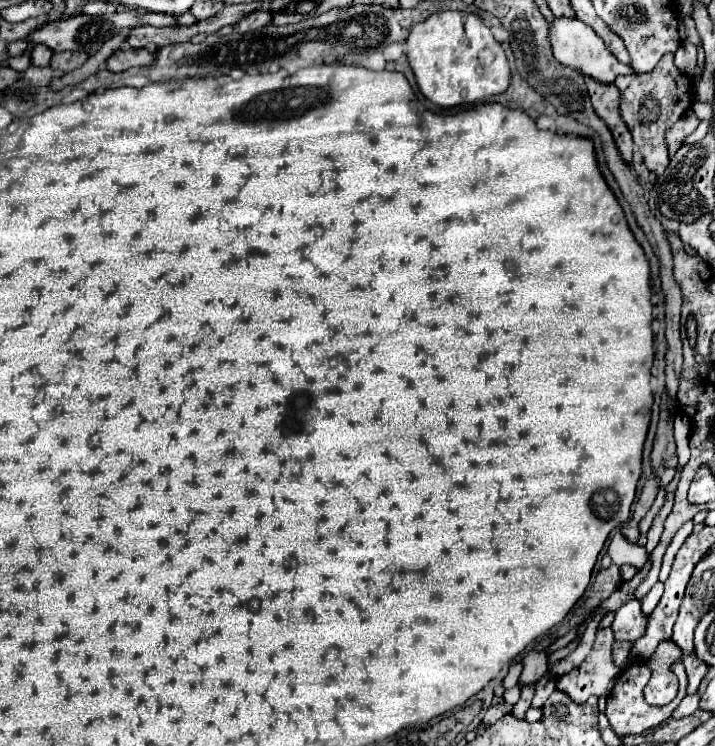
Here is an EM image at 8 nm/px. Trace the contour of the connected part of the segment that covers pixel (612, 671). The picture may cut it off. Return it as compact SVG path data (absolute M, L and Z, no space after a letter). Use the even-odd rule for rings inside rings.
M599 628L589 656L573 668L573 674L569 672L555 680L557 690L571 696L577 704L583 704L589 696L607 696L615 686L615 676L619 674L619 668L611 658L611 642L611 628Z

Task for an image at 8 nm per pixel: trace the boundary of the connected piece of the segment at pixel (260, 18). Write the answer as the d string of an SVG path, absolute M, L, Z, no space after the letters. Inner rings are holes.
M263 10L263 12L253 12L251 16L247 16L247 20L241 20L237 24L239 32L253 32L253 30L259 30L263 26L267 26L271 22L271 12L269 10Z

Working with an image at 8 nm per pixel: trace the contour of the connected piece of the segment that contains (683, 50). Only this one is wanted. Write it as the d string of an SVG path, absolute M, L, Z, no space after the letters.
M681 44L679 46L679 52L675 54L675 66L685 74L685 76L689 76L691 72L693 72L693 68L695 68L695 64L697 64L697 48L695 48L695 44Z

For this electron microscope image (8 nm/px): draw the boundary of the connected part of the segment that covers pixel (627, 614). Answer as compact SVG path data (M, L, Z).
M629 600L625 602L617 614L615 614L615 622L613 622L613 632L615 632L615 640L629 640L635 642L645 634L645 626L647 626L647 616L643 616L641 612L641 604L637 600Z

